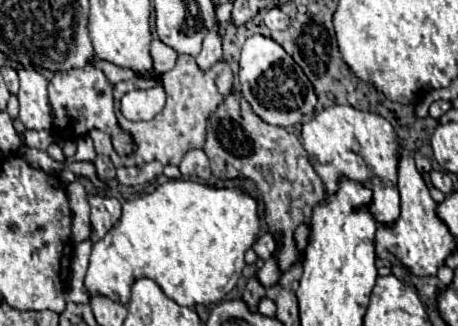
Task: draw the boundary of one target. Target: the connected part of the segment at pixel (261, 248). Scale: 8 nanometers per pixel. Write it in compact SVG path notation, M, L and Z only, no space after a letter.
M270 233L258 237L258 241L254 243L252 249L256 251L256 255L258 255L260 259L268 259L268 257L272 255L272 251L274 251L274 237L272 237Z

